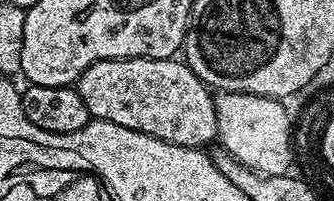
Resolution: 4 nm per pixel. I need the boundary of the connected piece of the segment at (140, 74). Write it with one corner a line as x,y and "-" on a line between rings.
181,59
168,60
98,60
76,81
80,98
88,106
91,117
96,120
116,122
128,130
143,132
169,144
185,148
205,149
214,144
216,137
210,132
194,132
194,79
197,74

